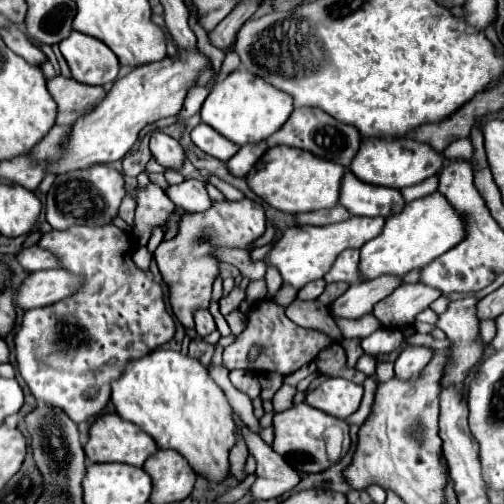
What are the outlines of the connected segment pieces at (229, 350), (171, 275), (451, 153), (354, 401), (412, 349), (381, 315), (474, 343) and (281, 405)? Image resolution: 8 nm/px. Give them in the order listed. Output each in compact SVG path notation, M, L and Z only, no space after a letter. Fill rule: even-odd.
M261 300L257 304L251 306L251 310L247 312L247 324L245 330L241 334L235 336L235 340L225 348L223 352L223 364L229 370L251 370L251 372L261 372L261 374L269 374L269 372L277 372L277 374L293 374L295 370L299 370L301 366L313 362L317 358L317 354L321 350L325 350L327 346L331 346L333 340L321 332L321 330L307 330L297 326L295 322L291 322L285 316L285 308L279 306L275 300ZM253 344L259 344L263 348L263 352L259 354L259 358L255 362L249 362L249 348Z
M243 198L239 202L221 200L213 202L205 212L181 214L177 236L173 240L163 240L155 250L155 262L169 288L169 304L173 316L185 326L193 328L193 312L209 308L211 286L219 276L219 260L213 258L215 246L219 248L243 248L249 250L251 244L265 232L265 212L259 202Z
M465 138L465 140L457 140L453 142L445 152L443 152L445 158L449 160L455 160L455 158L463 158L463 160L469 160L473 158L473 146L471 146L471 140Z
M329 378L327 382L311 390L305 402L317 410L323 410L331 416L345 420L347 416L357 412L361 398L363 398L363 386L343 378Z
M405 346L395 360L395 376L401 380L415 378L431 360L433 350L427 346Z
M423 282L401 284L393 294L375 304L373 314L379 318L383 326L389 328L411 326L415 322L415 316L421 310L429 308L429 304L439 296L441 292L437 288L431 288Z
M467 296L467 298L459 298L459 300L453 300L449 304L449 308L439 316L437 320L437 328L441 328L447 338L451 340L451 364L449 364L449 370L447 370L447 376L443 378L443 384L445 386L457 386L457 388L463 388L469 372L481 362L483 358L483 352L485 352L485 344L479 340L479 318L477 318L477 298L475 296Z
M285 386L285 390L279 390L273 396L273 410L274 412L282 412L293 406L293 398L295 398L295 388Z

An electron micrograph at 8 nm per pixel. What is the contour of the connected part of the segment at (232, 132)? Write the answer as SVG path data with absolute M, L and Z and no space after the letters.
M237 68L235 72L227 74L223 80L219 80L207 100L201 108L201 120L215 128L219 134L235 142L237 146L249 144L249 142L261 142L269 134L277 132L287 118L293 112L293 98L275 86L267 84L255 74L249 74L247 70Z

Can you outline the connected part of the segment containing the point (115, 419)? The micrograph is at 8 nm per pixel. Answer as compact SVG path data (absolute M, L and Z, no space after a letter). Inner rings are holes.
M117 414L99 416L89 428L89 440L85 444L85 456L91 462L125 462L131 466L143 466L143 462L157 452L157 444L149 434L139 430L135 424L121 420Z

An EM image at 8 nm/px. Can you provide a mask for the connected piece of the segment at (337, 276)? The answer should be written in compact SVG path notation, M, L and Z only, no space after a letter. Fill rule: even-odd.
M345 250L337 256L333 268L325 274L325 282L347 282L355 284L361 282L359 270L359 250Z

